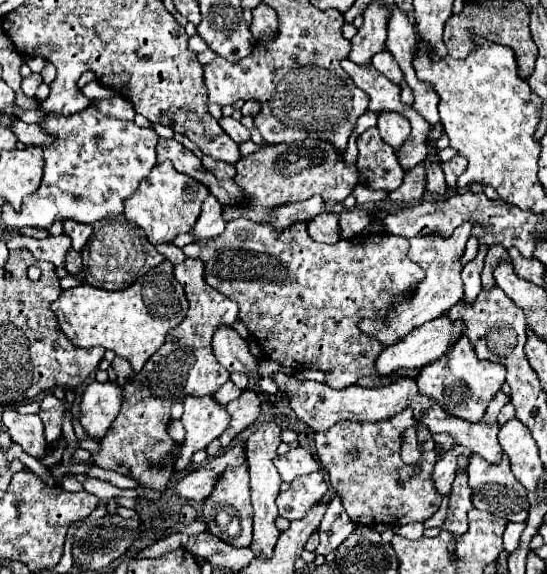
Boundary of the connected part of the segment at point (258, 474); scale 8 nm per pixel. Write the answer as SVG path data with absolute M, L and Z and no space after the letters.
M265 422L247 440L247 464L249 464L249 472L251 472L251 502L253 502L253 510L255 510L251 548L255 548L255 554L267 554L267 556L271 556L275 542L279 538L279 530L275 526L275 518L277 518L275 498L279 494L281 476L279 476L277 468L273 466L273 460L277 456L277 448L281 444L281 432L283 430L277 422Z

